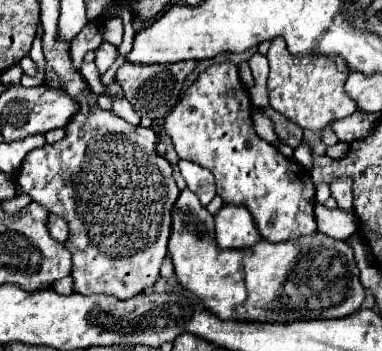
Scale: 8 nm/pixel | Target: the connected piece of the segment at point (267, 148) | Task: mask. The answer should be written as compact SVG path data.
M221 63L201 73L187 95L167 115L165 131L181 159L211 169L217 195L221 195L225 203L239 203L249 209L263 239L279 243L317 231L311 173L303 165L285 159L271 143L255 133L251 123L251 99L239 81L237 65Z

